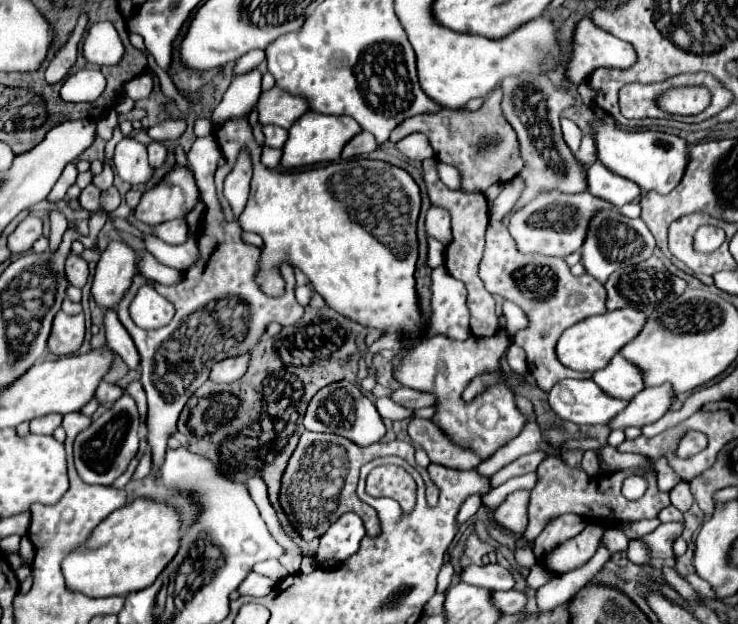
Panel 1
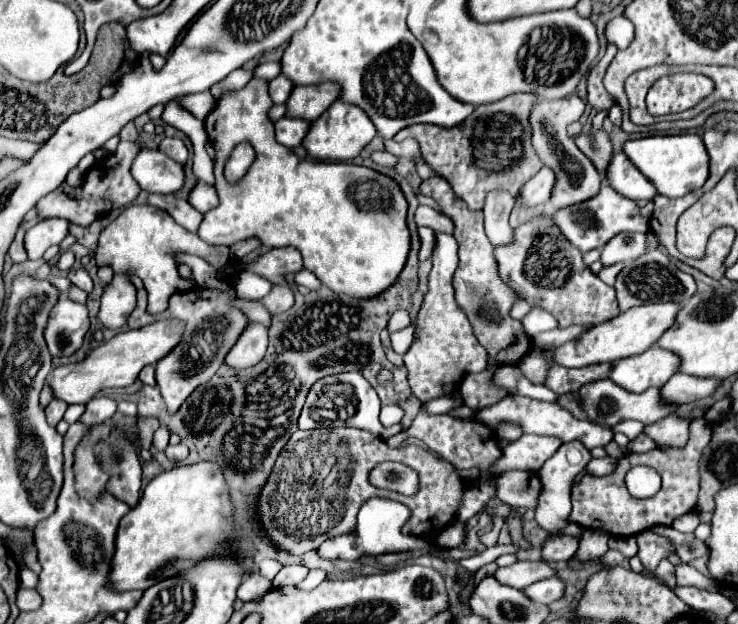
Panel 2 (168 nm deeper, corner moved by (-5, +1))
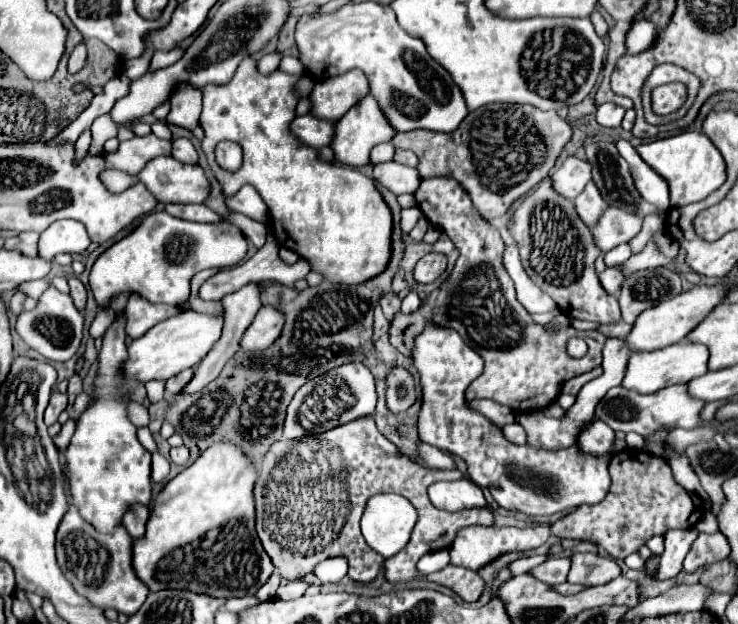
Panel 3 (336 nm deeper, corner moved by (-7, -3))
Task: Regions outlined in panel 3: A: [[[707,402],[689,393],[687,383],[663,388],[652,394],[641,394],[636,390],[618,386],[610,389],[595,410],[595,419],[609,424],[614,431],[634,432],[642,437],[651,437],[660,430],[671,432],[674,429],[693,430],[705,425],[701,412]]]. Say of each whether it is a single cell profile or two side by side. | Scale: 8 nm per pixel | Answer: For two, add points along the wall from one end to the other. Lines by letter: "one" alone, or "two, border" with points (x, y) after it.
A: one

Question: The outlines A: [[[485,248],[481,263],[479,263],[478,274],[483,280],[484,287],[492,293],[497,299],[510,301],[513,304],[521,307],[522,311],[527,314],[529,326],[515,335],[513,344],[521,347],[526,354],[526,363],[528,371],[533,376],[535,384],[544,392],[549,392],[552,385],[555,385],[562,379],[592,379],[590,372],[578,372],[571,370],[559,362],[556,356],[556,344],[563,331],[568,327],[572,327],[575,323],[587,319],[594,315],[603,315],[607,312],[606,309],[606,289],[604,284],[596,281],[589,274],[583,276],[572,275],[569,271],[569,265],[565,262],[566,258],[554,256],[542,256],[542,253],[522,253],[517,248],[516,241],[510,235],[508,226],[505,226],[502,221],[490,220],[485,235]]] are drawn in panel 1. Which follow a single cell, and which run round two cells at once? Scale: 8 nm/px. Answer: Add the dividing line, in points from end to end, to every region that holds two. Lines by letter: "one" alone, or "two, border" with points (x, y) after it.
A: one

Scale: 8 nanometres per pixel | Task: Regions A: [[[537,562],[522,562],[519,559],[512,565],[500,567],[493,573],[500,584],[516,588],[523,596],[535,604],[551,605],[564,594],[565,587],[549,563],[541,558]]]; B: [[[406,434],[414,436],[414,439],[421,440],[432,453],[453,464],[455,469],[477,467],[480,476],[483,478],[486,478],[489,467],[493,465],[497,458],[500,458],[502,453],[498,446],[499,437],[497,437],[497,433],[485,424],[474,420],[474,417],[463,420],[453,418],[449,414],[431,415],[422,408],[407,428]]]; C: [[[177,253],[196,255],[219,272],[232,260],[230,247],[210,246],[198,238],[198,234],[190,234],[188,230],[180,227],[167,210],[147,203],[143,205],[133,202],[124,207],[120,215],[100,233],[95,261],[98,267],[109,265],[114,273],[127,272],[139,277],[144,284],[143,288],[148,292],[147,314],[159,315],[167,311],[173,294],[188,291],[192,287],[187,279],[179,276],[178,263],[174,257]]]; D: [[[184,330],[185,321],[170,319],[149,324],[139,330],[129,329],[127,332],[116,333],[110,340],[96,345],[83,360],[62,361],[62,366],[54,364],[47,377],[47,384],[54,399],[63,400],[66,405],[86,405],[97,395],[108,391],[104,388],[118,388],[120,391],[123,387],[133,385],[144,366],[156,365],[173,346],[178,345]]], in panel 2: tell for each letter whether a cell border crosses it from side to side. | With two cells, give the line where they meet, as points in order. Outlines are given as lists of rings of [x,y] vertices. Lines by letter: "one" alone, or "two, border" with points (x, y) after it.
A: two, border (554, 577), (545, 577), (533, 581), (520, 590)
B: one
C: one
D: one

